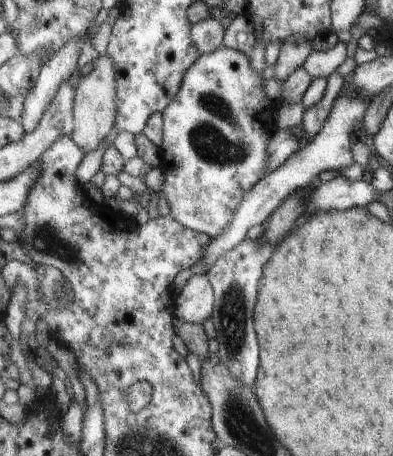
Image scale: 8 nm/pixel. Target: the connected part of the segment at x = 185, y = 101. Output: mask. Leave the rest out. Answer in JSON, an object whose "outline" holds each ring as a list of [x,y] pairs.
{"outline":[[[220,45],[215,51],[202,53],[188,67],[179,91],[162,110],[163,142],[159,146],[159,158],[163,182],[159,196],[167,199],[169,213],[176,221],[210,238],[231,222],[243,196],[268,172],[267,144],[278,103],[266,97],[261,73],[251,67],[247,54]]]}

